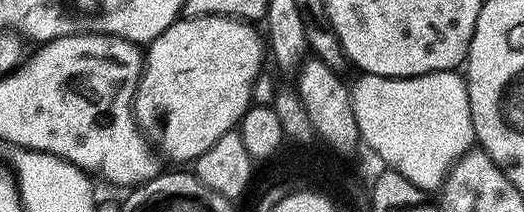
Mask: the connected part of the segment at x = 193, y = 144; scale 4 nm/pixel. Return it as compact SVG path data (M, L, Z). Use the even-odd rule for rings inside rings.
M185 16L171 23L157 39L148 43L141 81L135 91L135 118L142 131L161 130L165 150L171 157L192 163L200 154L207 152L219 136L234 129L246 110L250 109L252 86L258 81L257 73L261 70L263 38L249 26L252 25L248 21L228 16Z

